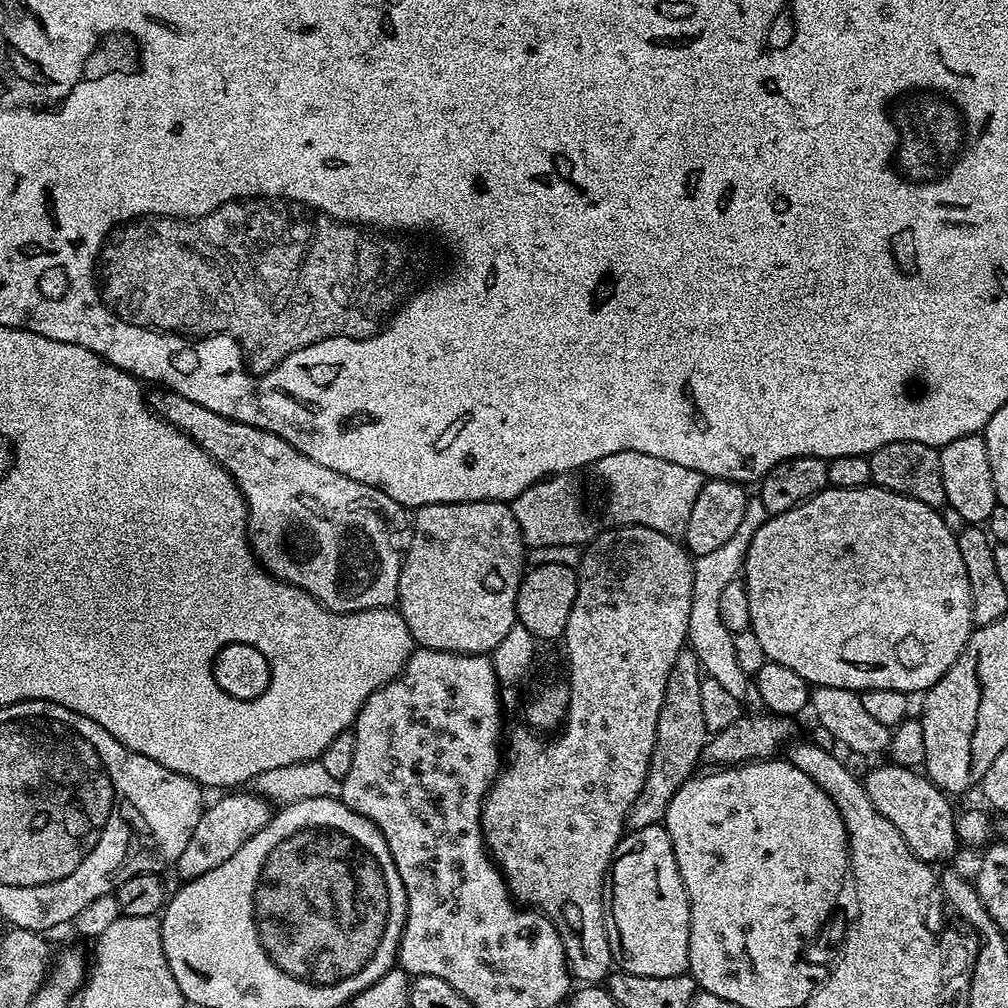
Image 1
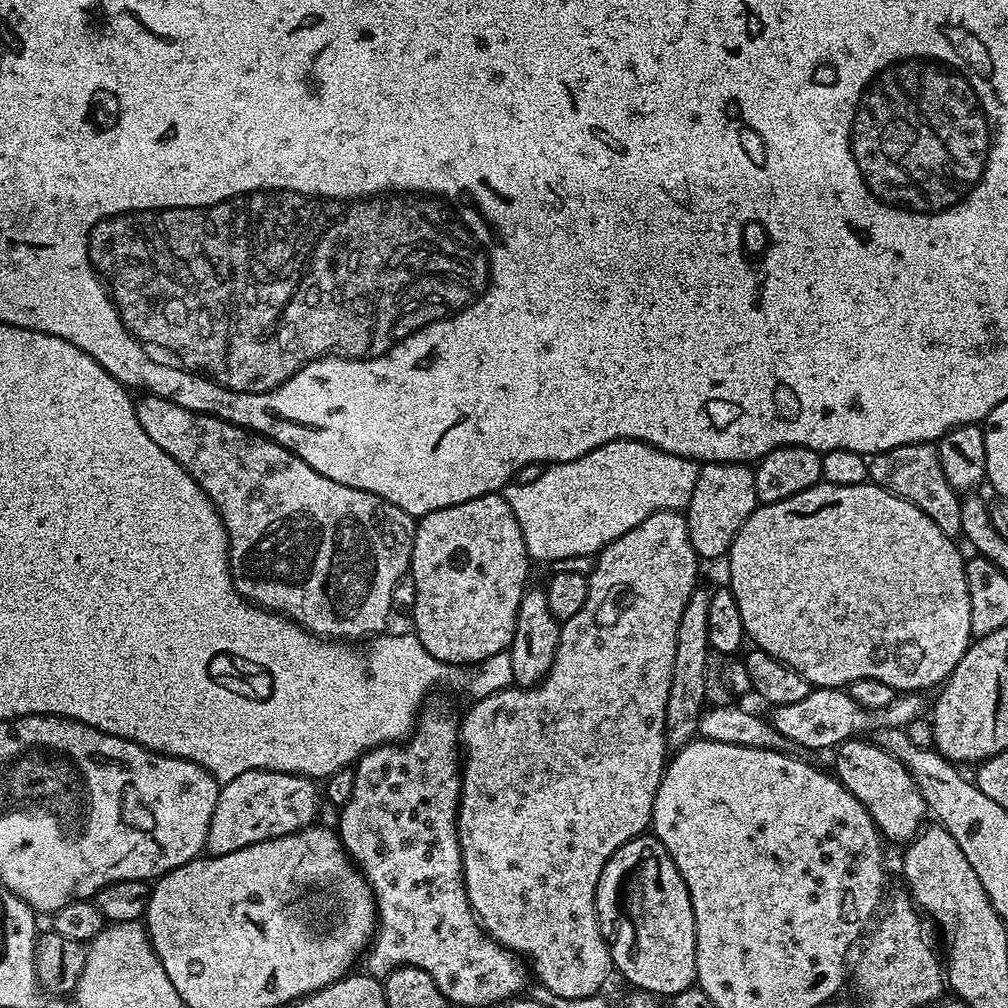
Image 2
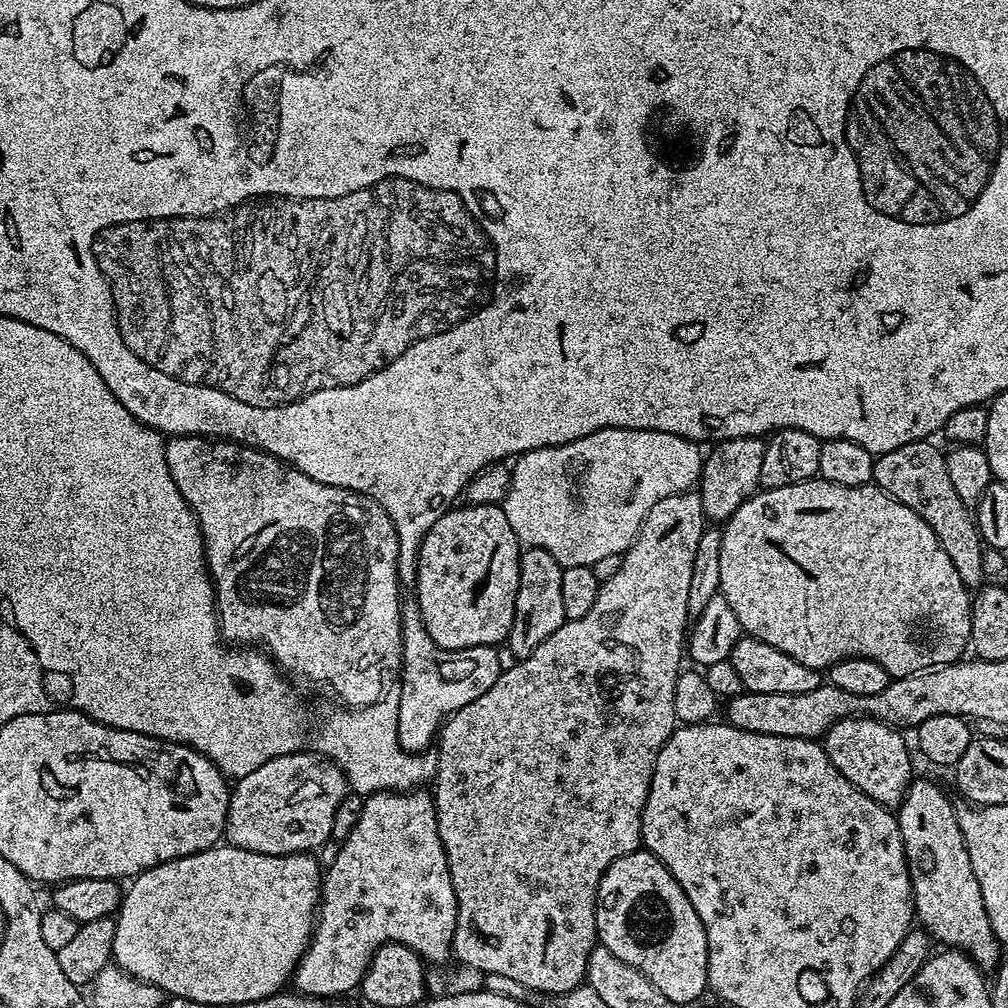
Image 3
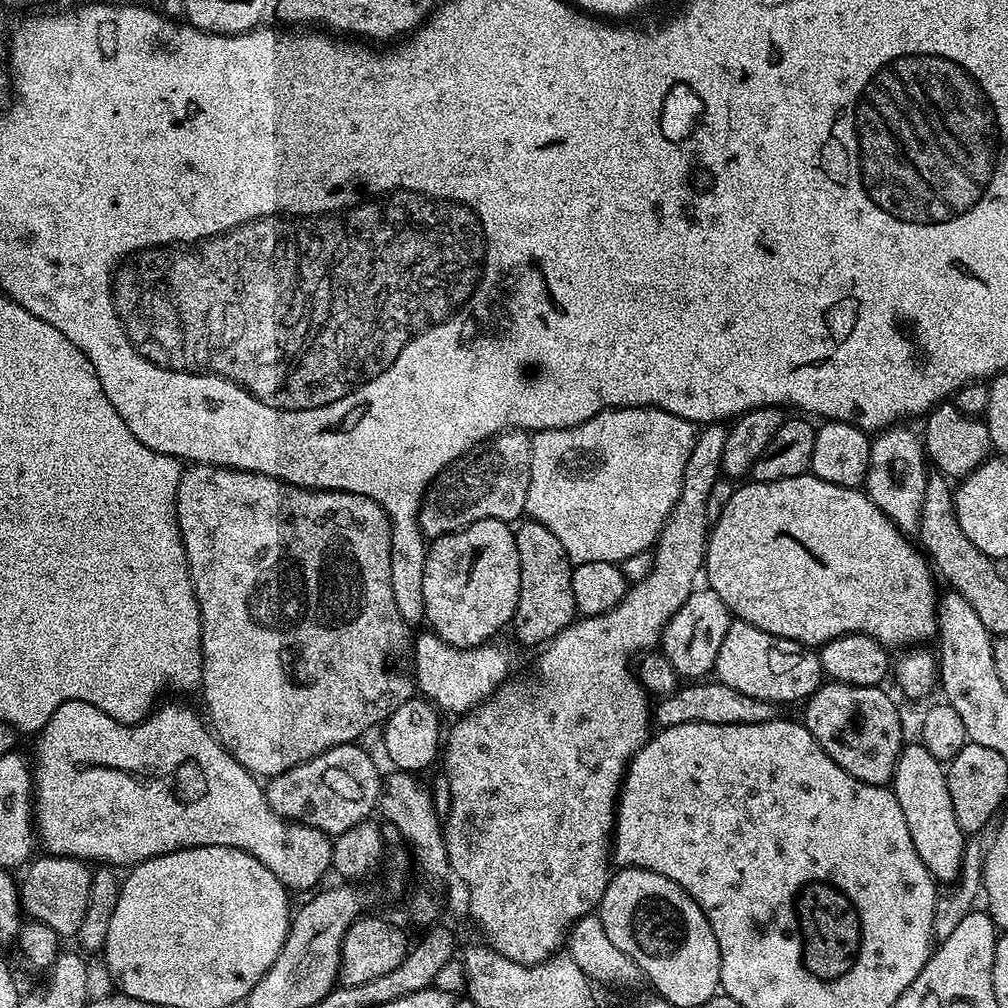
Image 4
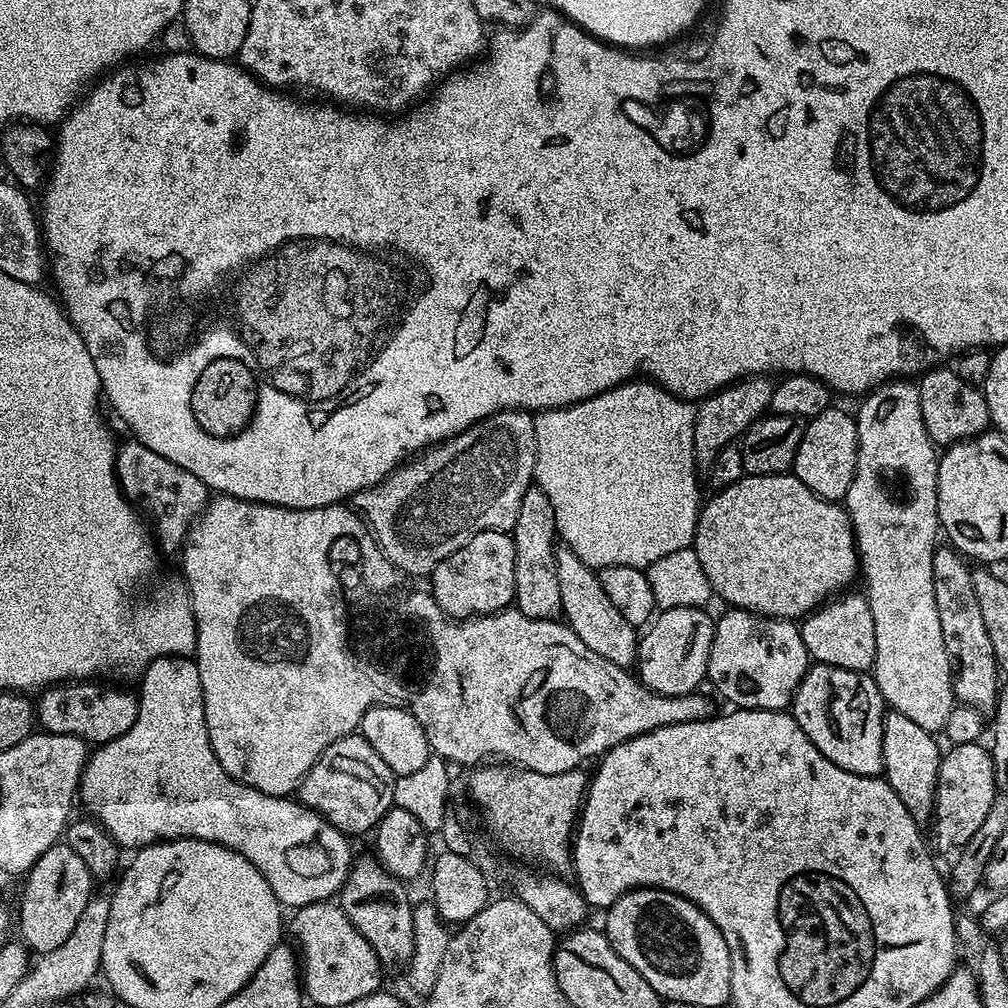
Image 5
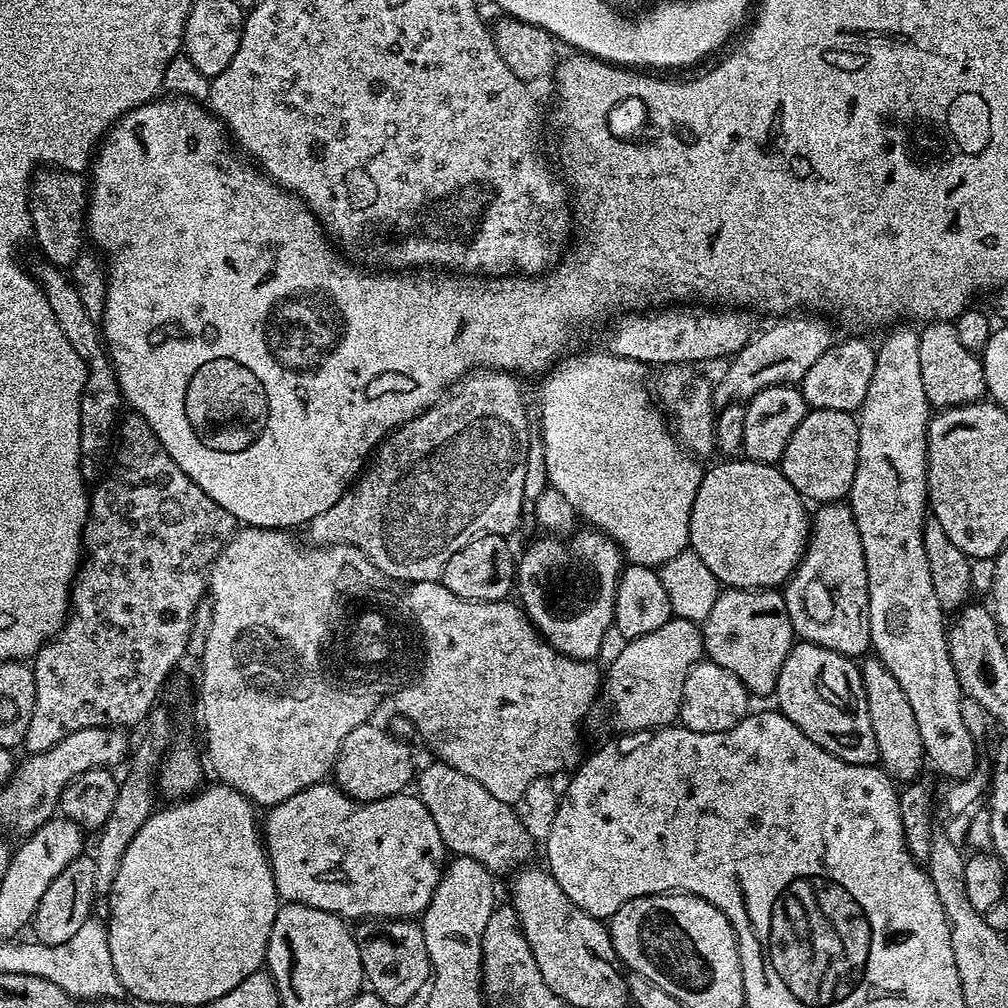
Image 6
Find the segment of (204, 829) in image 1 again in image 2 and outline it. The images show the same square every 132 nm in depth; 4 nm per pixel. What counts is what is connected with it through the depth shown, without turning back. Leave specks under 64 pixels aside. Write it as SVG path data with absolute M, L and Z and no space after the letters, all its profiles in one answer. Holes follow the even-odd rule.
M268 768L238 774L238 778L223 785L218 794L214 818L210 818L210 830L204 843L207 855L234 854L234 850L298 832L309 827L315 816L317 819L321 808L322 796L317 781L311 776L272 772Z

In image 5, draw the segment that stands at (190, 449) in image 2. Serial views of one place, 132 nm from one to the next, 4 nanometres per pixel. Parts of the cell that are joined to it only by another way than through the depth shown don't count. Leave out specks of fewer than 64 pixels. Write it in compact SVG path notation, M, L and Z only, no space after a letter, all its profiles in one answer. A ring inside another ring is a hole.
M213 495L201 512L198 519L188 529L188 536L182 545L184 552L184 580L188 598L192 602L192 613L196 619L196 650L194 659L198 666L198 678L202 682L202 698L204 699L204 713L206 714L206 730L210 734L210 746L222 762L222 770L230 774L238 782L250 786L254 790L262 790L267 796L291 797L299 789L305 774L318 762L318 758L334 742L344 736L353 735L362 722L362 714L366 710L380 706L380 692L352 668L352 660L348 660L348 652L344 652L344 616L340 616L340 604L330 604L330 574L326 553L330 544L336 540L352 536L356 540L357 548L364 552L364 569L367 576L386 578L386 588L392 584L392 575L398 570L384 557L376 544L364 517L347 503L331 504L314 510L298 510L297 508L283 508L273 504L259 504L253 500L239 500L233 496Z

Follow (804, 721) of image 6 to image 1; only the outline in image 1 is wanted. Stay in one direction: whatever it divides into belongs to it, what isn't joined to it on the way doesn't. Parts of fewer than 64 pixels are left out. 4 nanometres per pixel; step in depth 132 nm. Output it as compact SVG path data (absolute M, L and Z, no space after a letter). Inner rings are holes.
M883 763L870 769L868 777L865 775L862 780L866 794L870 794L870 802L874 802L874 810L878 810L878 814L888 819L894 830L906 838L906 846L910 846L919 860L936 866L939 860L950 859L960 844L956 832L957 813L952 812L952 804L948 801L951 799L917 769Z

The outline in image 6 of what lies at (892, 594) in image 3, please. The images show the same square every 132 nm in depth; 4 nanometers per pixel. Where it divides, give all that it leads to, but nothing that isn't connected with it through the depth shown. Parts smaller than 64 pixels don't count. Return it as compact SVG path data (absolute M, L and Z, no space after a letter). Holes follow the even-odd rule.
M728 458L724 464L716 464L711 469L705 471L702 482L698 486L698 494L694 494L694 510L690 510L690 538L688 539L691 551L696 552L698 558L706 564L714 578L724 588L743 588L745 590L755 590L757 588L779 589L787 584L792 577L792 572L800 564L800 559L804 557L804 550L808 547L808 534L810 531L810 512L807 512L806 501L803 496L798 494L798 490L794 490L794 486L790 486L790 482L786 482L786 478L780 473L779 467L775 464L763 464L762 462L754 462L747 458Z

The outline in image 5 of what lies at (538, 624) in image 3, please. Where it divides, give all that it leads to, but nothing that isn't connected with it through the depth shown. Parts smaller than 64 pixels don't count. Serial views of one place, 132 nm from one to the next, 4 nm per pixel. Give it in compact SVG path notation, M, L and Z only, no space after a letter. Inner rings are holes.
M533 486L522 494L522 506L510 535L514 542L515 611L526 614L531 620L557 619L562 613L562 594L558 590L556 569L558 533L554 506L550 506L550 498L546 498L542 489Z

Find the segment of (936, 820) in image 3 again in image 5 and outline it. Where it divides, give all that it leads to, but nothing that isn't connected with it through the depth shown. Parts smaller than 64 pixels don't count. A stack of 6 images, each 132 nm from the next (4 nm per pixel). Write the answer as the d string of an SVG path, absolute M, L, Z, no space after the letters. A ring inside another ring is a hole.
M889 711L882 728L882 758L884 759L883 779L902 798L902 806L917 822L931 817L942 748L936 745L937 737L910 722L906 714Z

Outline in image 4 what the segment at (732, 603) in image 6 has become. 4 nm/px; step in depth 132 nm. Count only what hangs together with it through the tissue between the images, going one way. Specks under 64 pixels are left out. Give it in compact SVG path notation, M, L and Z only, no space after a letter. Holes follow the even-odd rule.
M737 619L729 623L726 638L722 638L714 676L719 683L747 694L749 698L762 698L762 702L777 706L792 704L795 700L807 701L825 679L819 651L790 638L766 634L766 630L758 630L758 626L750 626L750 622Z

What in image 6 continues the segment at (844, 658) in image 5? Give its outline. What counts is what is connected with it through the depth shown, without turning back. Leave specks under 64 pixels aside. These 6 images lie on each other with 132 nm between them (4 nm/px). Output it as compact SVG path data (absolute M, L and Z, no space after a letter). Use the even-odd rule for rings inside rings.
M848 502L821 504L815 511L804 557L782 588L786 614L790 614L793 633L803 643L826 646L826 650L860 658L865 655L864 651L871 649L872 639L866 554L862 554L858 522L854 522Z

